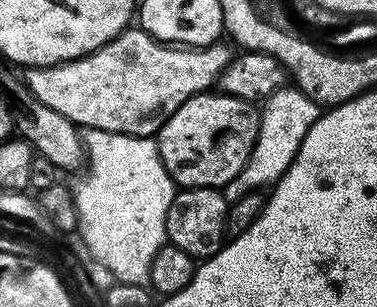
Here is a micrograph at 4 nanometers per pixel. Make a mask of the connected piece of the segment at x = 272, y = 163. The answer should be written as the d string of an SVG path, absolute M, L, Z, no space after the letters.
M285 86L263 103L259 113L258 136L244 168L222 188L226 202L232 203L252 190L269 187L294 162L296 152L307 135L308 128L318 119L320 108L305 93L294 86Z

